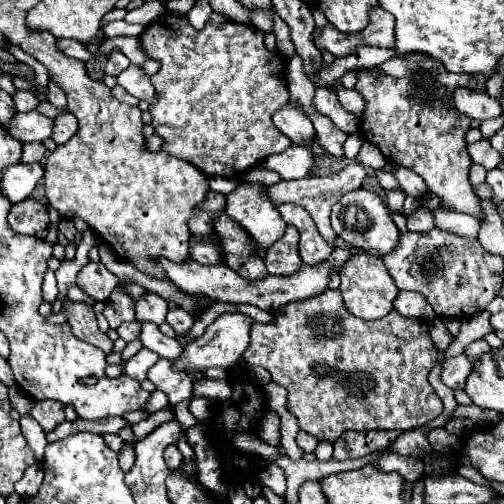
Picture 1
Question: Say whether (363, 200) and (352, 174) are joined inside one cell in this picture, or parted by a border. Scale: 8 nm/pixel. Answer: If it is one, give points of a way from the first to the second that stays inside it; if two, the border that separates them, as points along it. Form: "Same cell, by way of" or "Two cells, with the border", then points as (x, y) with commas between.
Two cells, with the border (339, 242), (338, 235), (333, 231), (331, 225), (333, 205), (344, 194), (361, 188)

